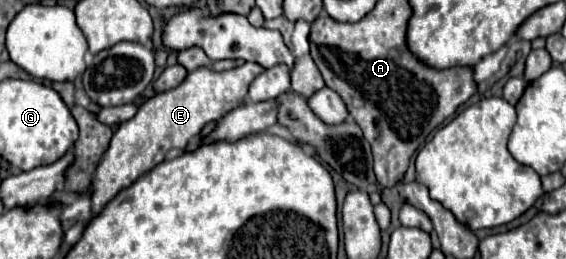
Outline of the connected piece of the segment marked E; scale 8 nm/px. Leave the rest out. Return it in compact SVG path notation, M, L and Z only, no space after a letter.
M243 63L241 67L215 73L209 67L195 69L187 75L187 79L171 89L157 93L149 101L145 101L137 115L125 123L119 125L115 131L103 159L99 161L93 181L91 181L91 209L93 215L99 215L103 207L121 191L127 189L135 179L139 179L143 173L151 171L155 165L167 159L173 151L183 151L187 147L187 141L199 131L211 123L221 119L227 111L239 107L247 95L249 83L263 73L265 69L259 63Z

